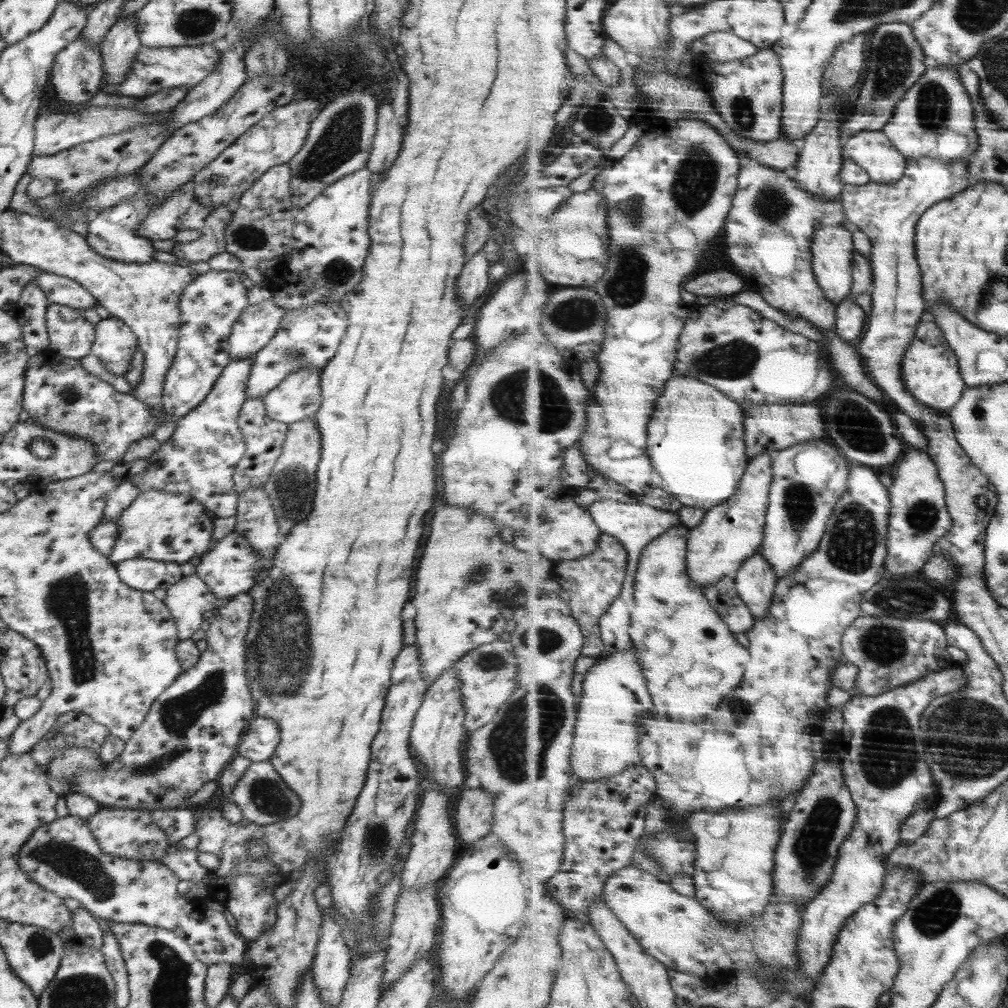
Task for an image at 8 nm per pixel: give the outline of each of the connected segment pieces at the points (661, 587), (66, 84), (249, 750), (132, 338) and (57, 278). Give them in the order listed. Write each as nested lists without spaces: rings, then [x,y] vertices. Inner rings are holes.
[[[686,524],[676,525],[670,527],[670,530],[661,534],[656,540],[653,540],[644,549],[637,572],[636,581],[636,608],[633,609],[633,628],[632,635],[634,644],[639,648],[639,659],[645,666],[645,675],[647,678],[646,684],[650,689],[650,694],[654,698],[653,711],[660,715],[662,718],[668,718],[670,720],[684,720],[684,721],[702,721],[708,718],[714,710],[720,707],[724,701],[745,683],[745,676],[748,669],[748,663],[753,658],[750,649],[744,646],[735,635],[735,632],[730,628],[729,624],[722,618],[720,612],[714,608],[714,605],[710,602],[710,599],[706,596],[705,589],[699,584],[693,582],[689,575],[689,565],[687,564],[687,558],[689,555],[689,538],[692,534],[692,529]],[[696,664],[708,664],[706,668],[702,668],[702,672],[692,672],[692,670],[698,670]]]
[[[85,38],[77,39],[58,52],[50,71],[50,84],[58,100],[68,104],[82,104],[90,100],[99,90],[103,80],[102,57],[99,44],[91,44]]]
[[[254,717],[247,726],[237,755],[252,762],[265,762],[274,755],[280,742],[280,730],[274,720]]]
[[[106,317],[95,324],[95,340],[91,353],[98,356],[116,376],[124,376],[136,352],[138,339],[127,324],[114,317]]]
[[[40,272],[29,284],[38,285],[50,303],[62,304],[75,309],[94,308],[99,304],[87,288],[70,278],[48,272]]]

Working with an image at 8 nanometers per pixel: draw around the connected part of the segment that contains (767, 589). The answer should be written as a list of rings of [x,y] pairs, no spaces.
[[[763,551],[747,560],[735,577],[740,596],[749,604],[757,619],[767,618],[780,580]]]

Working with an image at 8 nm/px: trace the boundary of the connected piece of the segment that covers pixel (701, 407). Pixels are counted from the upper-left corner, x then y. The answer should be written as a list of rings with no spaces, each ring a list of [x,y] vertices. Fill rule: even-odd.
[[[674,376],[669,380],[666,385],[664,394],[657,400],[657,409],[654,413],[653,419],[650,421],[649,426],[649,455],[653,459],[655,469],[658,472],[659,482],[666,487],[666,490],[672,492],[677,496],[679,501],[682,501],[685,505],[706,509],[707,512],[714,507],[718,507],[733,498],[738,494],[742,486],[742,479],[745,478],[746,471],[749,470],[749,464],[751,463],[749,457],[749,445],[746,440],[746,406],[738,404],[737,400],[734,400],[731,396],[728,396],[725,392],[722,392],[720,388],[716,388],[712,384],[702,382],[697,378],[691,376]]]

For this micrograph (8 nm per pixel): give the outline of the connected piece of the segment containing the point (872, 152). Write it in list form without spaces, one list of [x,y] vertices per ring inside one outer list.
[[[884,129],[852,136],[846,149],[870,173],[873,181],[890,185],[907,173],[908,158],[898,150]]]

